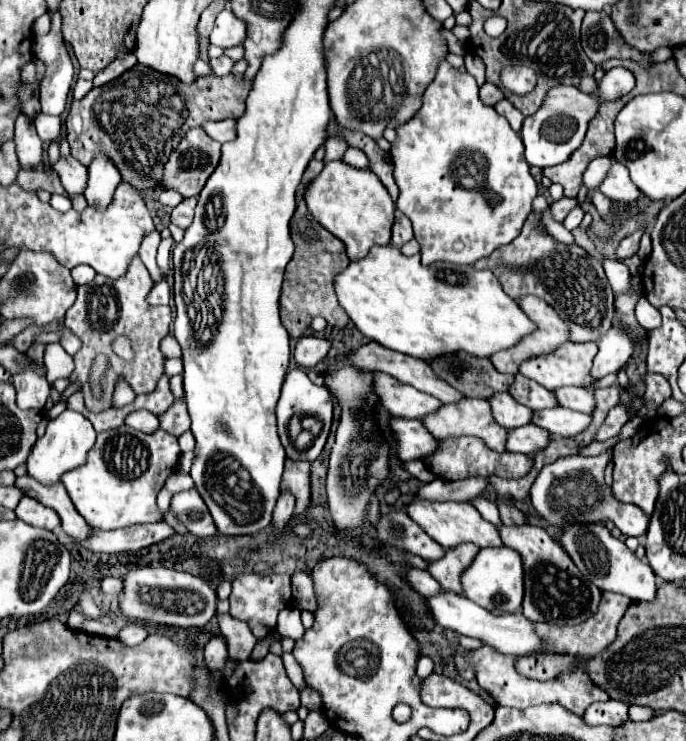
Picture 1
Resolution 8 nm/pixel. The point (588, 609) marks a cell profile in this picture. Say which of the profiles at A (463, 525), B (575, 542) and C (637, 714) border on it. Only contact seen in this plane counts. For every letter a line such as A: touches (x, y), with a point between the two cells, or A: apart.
A: touches (500, 536)
B: touches (578, 568)
C: apart

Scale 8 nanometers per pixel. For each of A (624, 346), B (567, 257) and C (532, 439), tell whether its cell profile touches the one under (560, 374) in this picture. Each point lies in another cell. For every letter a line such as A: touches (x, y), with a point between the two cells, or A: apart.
A: touches (592, 361)
B: touches (582, 342)
C: apart

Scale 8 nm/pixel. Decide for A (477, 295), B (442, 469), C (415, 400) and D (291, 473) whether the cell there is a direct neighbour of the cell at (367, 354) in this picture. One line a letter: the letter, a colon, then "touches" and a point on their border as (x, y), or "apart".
A: touches (398, 351)
B: apart
C: touches (410, 384)
D: apart

